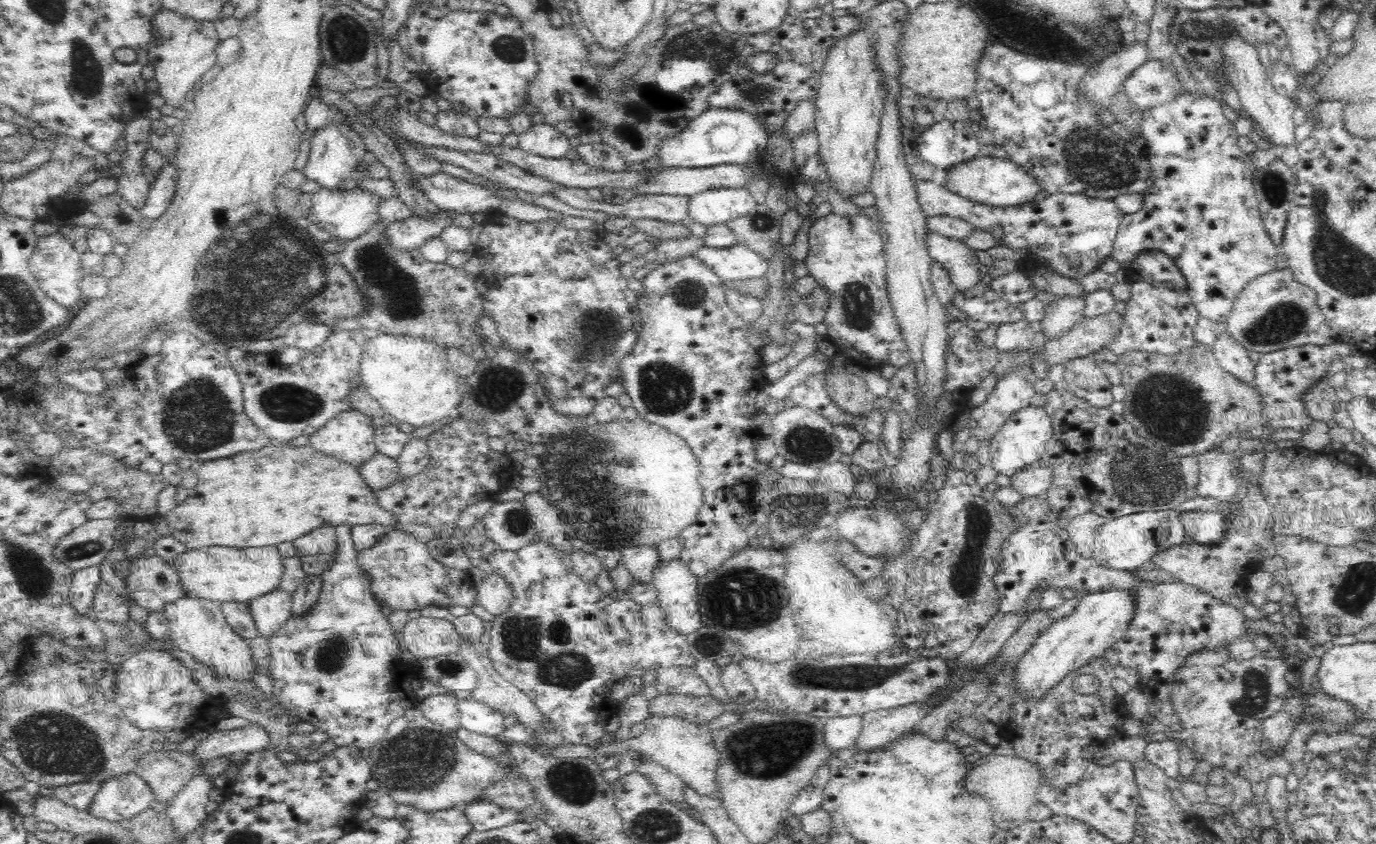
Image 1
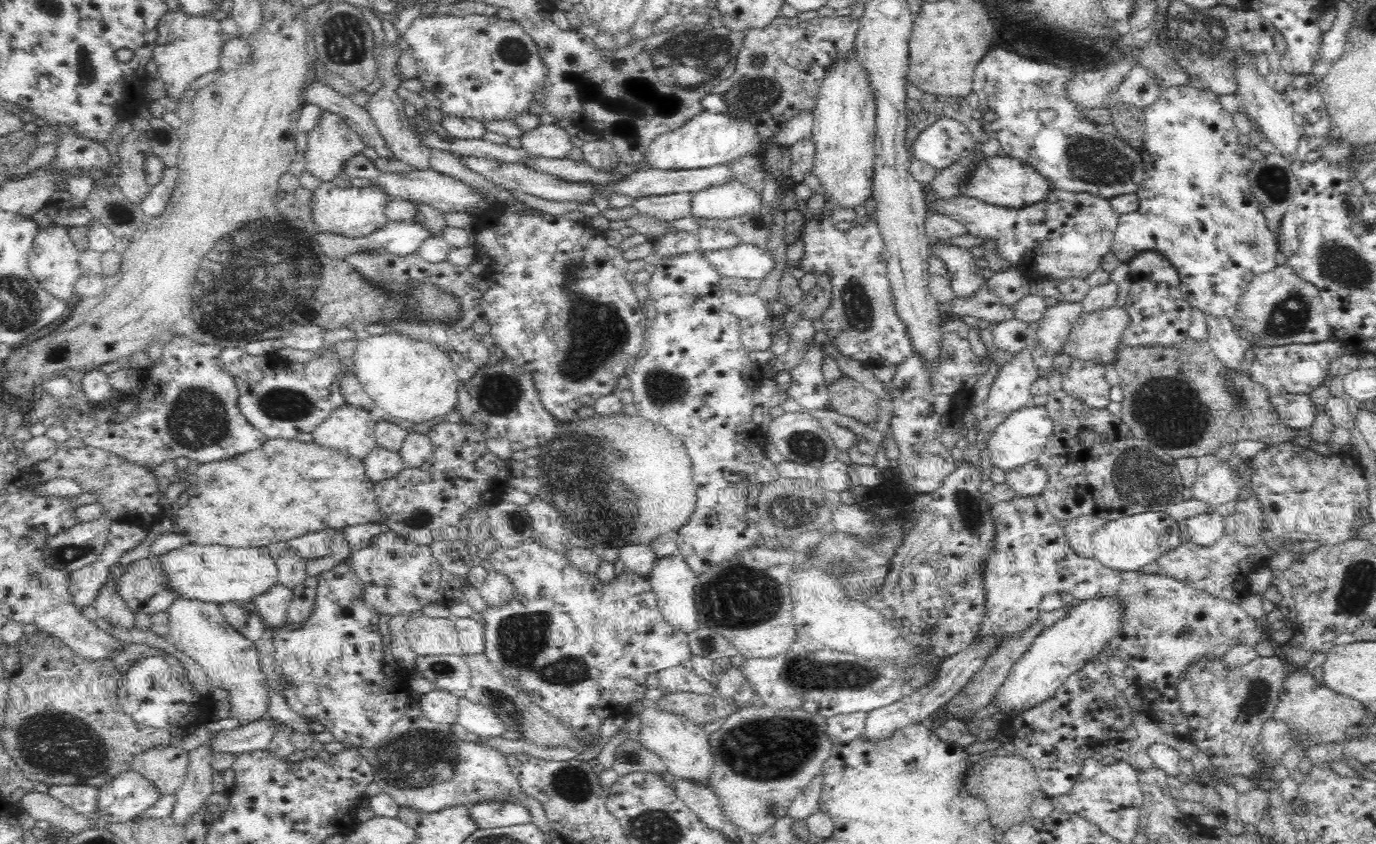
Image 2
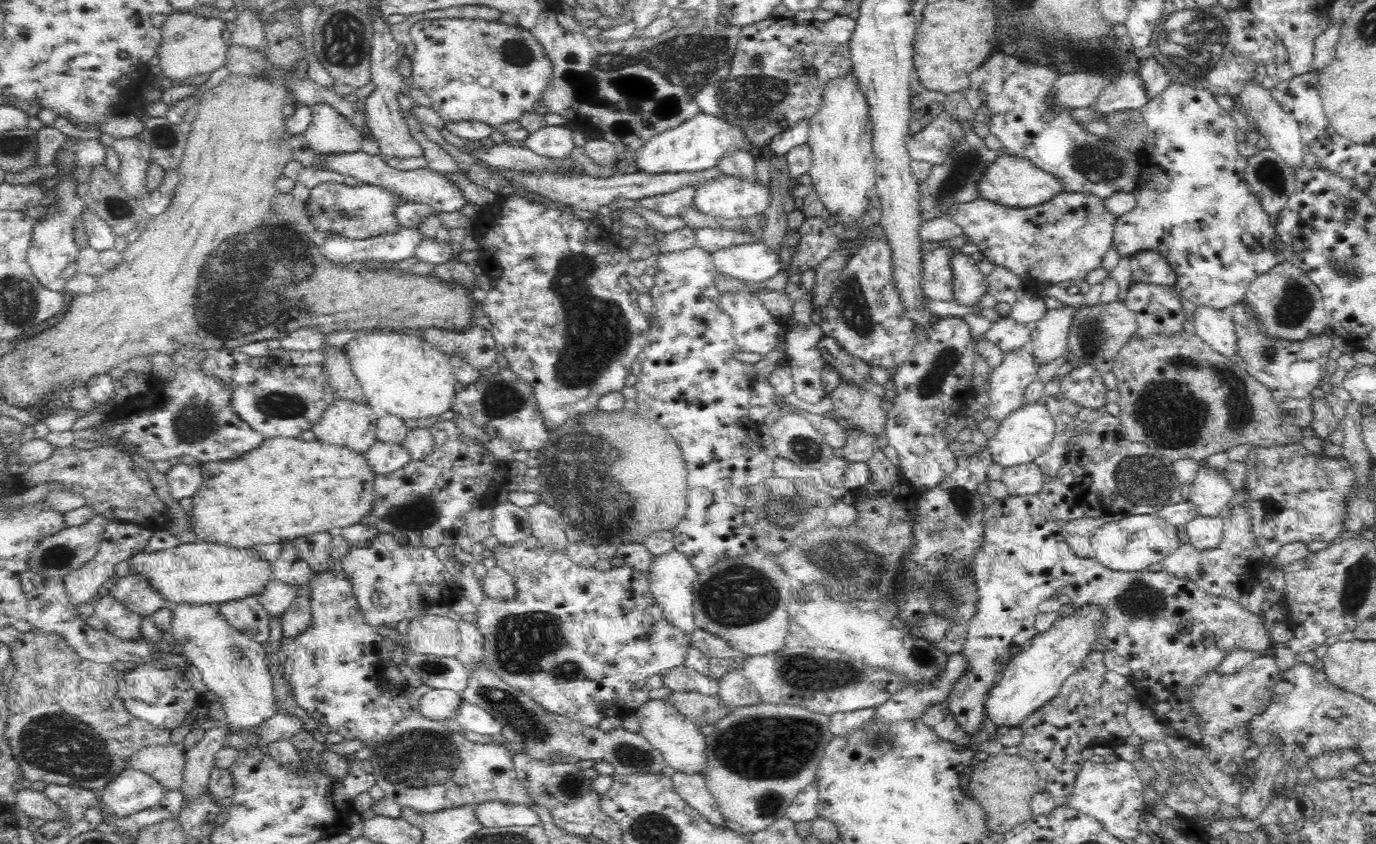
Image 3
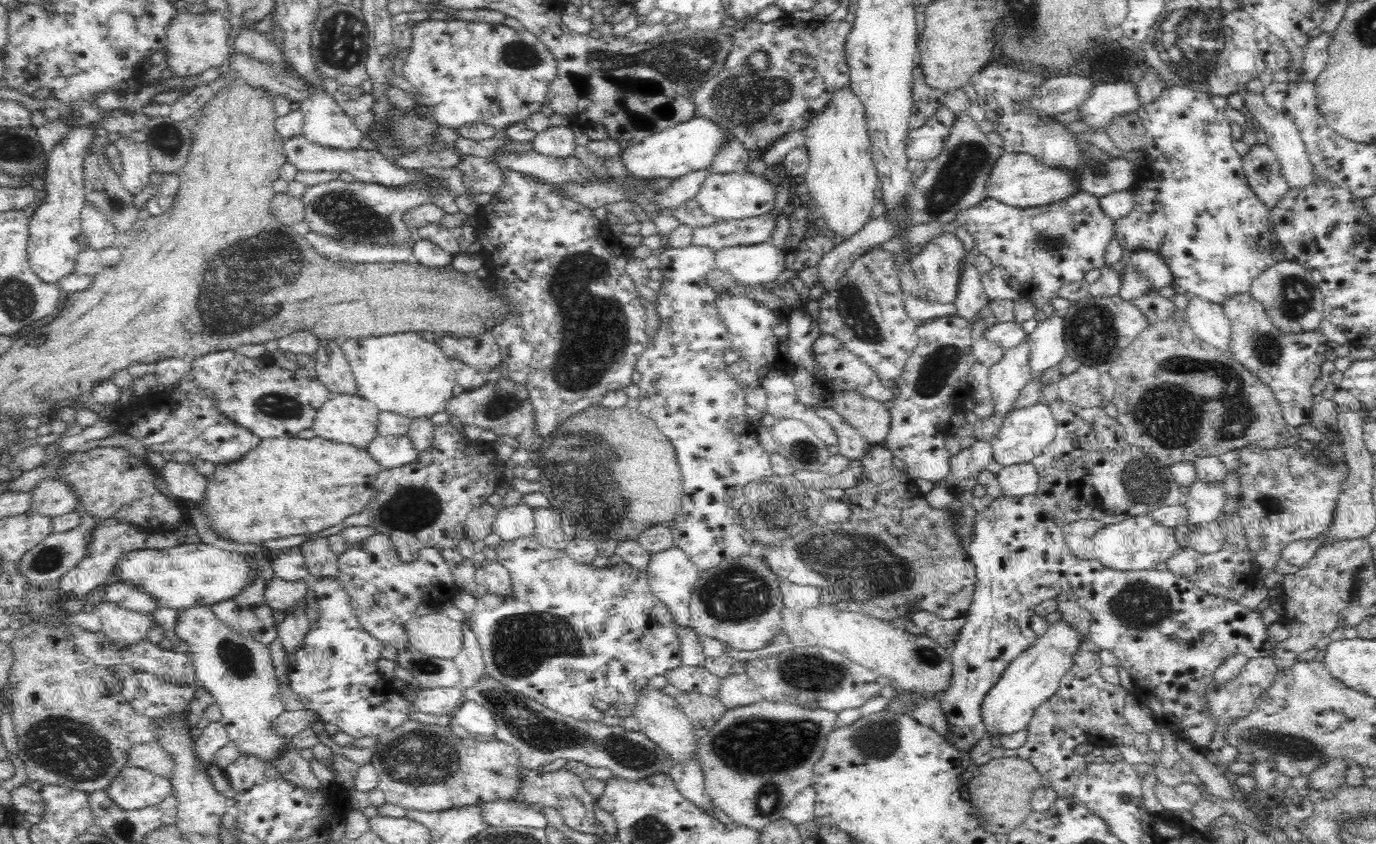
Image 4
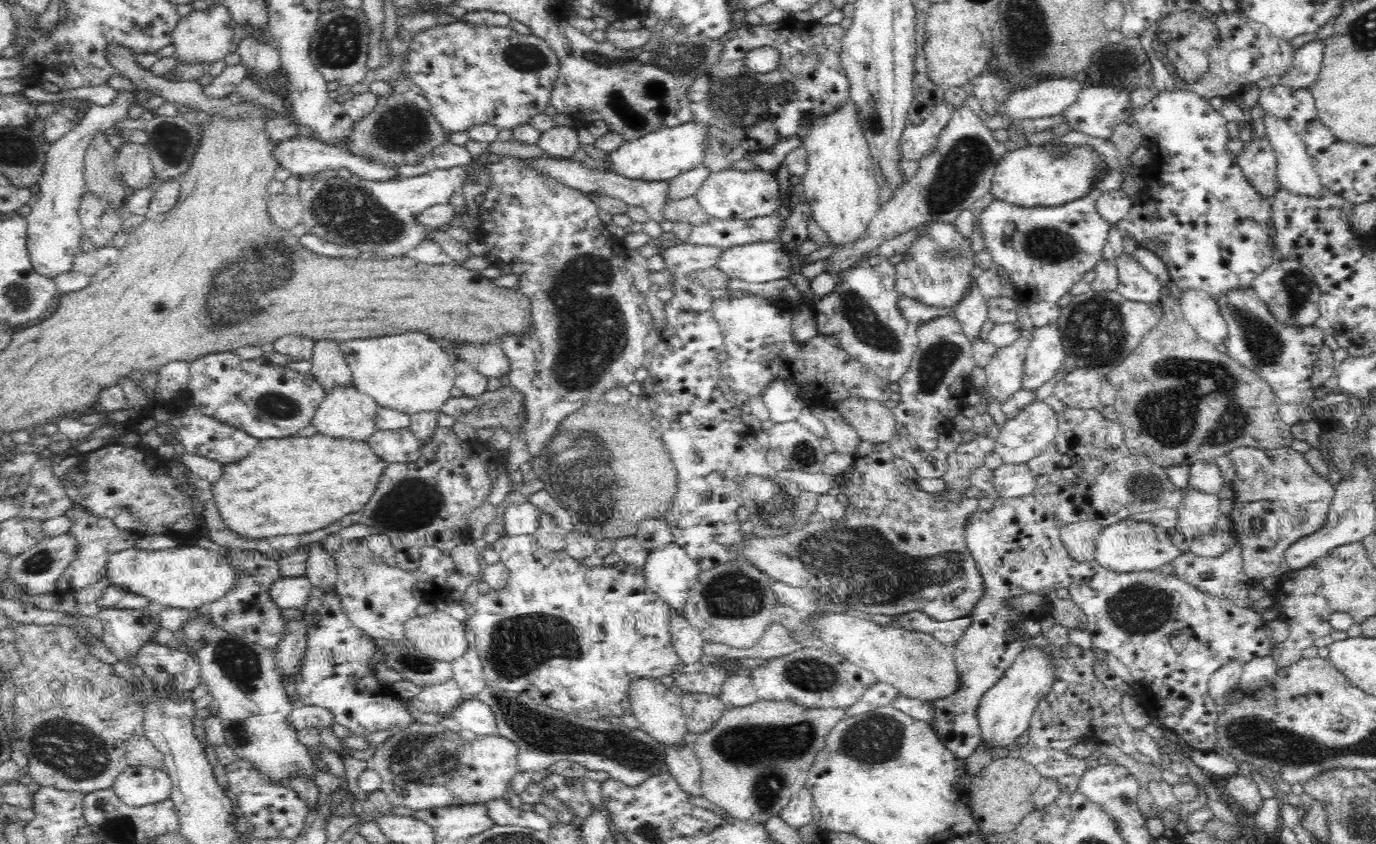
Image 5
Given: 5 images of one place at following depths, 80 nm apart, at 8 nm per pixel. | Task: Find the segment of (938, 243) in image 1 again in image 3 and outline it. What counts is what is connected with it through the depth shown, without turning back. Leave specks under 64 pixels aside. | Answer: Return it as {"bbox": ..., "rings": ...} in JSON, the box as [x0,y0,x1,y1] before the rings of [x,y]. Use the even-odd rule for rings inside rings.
{"bbox":[950,251,987,307],"rings":[[[954,251],[950,259],[953,272],[953,298],[964,307],[976,304],[987,292],[985,276],[970,256],[962,251]]]}

